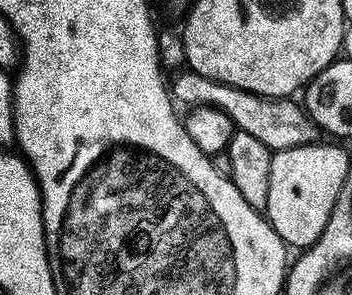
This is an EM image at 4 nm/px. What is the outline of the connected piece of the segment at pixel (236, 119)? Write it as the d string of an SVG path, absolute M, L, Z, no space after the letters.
M181 70L171 80L171 95L178 105L186 104L186 109L218 108L227 118L231 118L237 132L251 134L251 138L259 138L263 146L267 146L273 153L286 152L302 148L308 144L316 144L319 140L319 129L308 112L300 103L289 98L280 100L266 100L264 96L256 96L230 84L218 84L215 80L203 78L192 70Z

